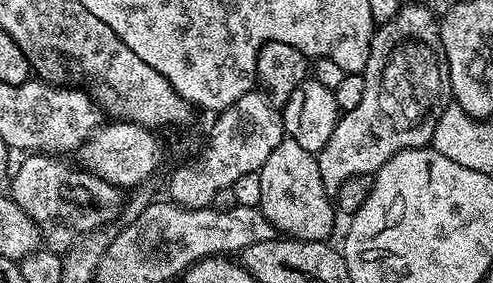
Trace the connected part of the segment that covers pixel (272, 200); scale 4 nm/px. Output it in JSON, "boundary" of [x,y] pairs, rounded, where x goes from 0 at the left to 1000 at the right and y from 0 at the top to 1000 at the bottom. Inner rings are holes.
{"boundary":[[[576,484],[570,512],[546,541],[546,569],[523,604],[529,625],[525,742],[558,799],[560,820],[592,845],[669,848],[680,802],[680,731],[647,608],[647,565],[602,498]]]}

